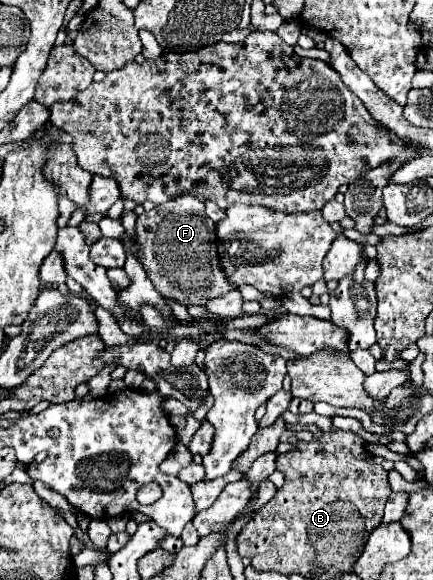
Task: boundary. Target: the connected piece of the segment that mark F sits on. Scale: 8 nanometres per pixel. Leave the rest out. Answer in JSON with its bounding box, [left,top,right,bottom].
[137,195,233,305]

